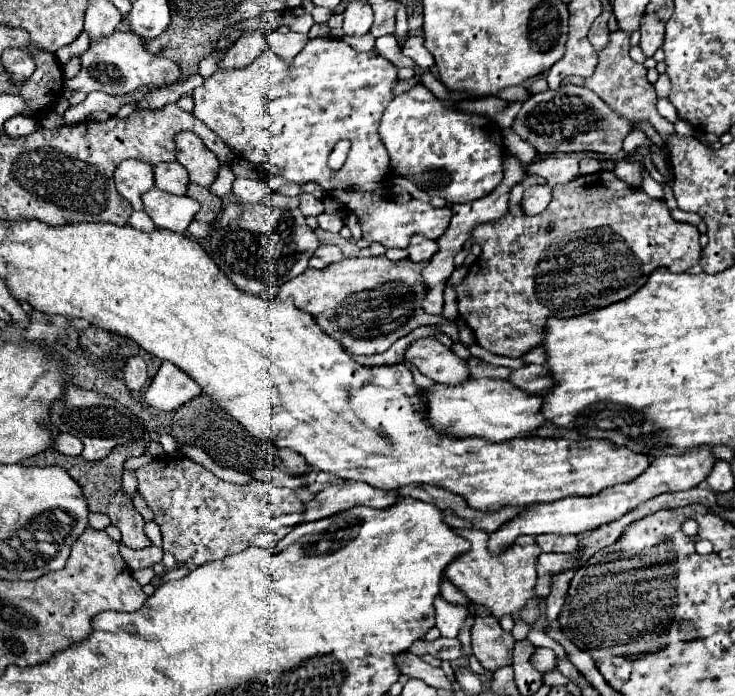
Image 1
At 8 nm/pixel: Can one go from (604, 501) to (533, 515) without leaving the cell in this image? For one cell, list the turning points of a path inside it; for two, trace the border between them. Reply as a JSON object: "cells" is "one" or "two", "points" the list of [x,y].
{"cells":"one","points":[[538,519]]}

